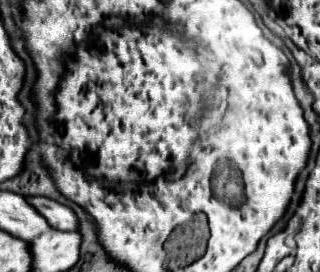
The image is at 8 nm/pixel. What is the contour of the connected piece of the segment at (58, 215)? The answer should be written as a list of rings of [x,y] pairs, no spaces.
[[[39,196],[39,198],[27,198],[45,218],[49,218],[49,224],[55,228],[55,230],[79,230],[79,218],[77,214],[67,206],[67,204],[61,204],[57,200],[51,200],[51,198],[45,198],[45,196]]]

